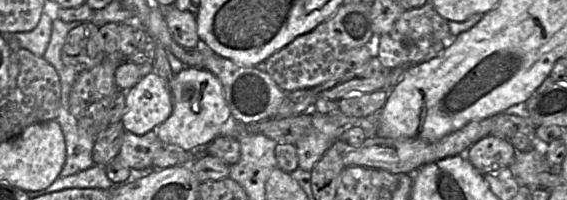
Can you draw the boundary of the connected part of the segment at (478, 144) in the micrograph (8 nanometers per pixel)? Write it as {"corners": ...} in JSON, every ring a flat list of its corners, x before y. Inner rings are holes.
{"corners":[[485,136,473,143,465,157,480,174,508,168,514,160,516,149,504,139]]}

